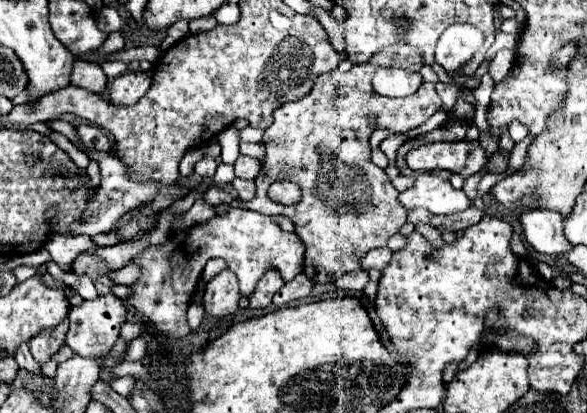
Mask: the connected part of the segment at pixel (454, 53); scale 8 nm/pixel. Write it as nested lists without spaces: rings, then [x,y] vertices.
[[[454,24],[441,35],[435,47],[435,61],[445,69],[453,79],[451,83],[458,87],[476,89],[479,87],[477,77],[457,73],[461,65],[470,60],[484,42],[483,33],[469,24]]]

